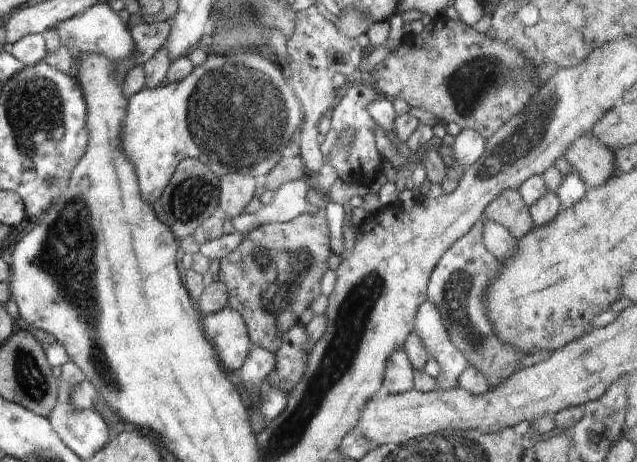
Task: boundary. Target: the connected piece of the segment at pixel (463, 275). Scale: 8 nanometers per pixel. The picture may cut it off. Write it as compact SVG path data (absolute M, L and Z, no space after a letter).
M479 220L443 253L431 273L427 290L428 299L437 306L443 317L452 343L463 353L470 366L480 370L494 387L519 370L520 360L527 355L503 344L489 322L484 299L486 288L502 269L502 264L484 247L482 226L483 220Z

